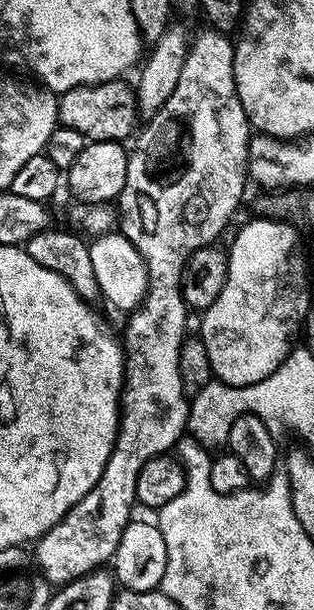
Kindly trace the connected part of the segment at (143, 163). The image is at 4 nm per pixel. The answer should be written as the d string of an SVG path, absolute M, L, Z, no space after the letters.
M206 29L199 36L192 38L189 43L189 50L186 57L183 58L183 68L181 69L181 78L177 81L177 89L173 89L173 93L169 93L169 101L165 101L165 105L156 115L150 116L146 120L147 124L134 136L133 144L127 157L127 172L125 173L125 189L119 194L117 200L118 226L121 233L132 243L137 249L137 253L141 253L141 257L147 266L147 295L143 298L142 303L126 316L127 328L124 329L123 335L121 331L121 342L123 344L123 355L125 364L123 367L123 394L119 397L119 432L115 438L115 448L109 457L109 461L105 465L105 469L101 473L101 477L97 481L97 489L89 489L89 497L85 497L85 501L81 501L81 505L77 505L77 509L73 509L73 513L69 513L69 517L65 517L67 521L57 521L57 525L53 525L53 529L49 529L33 547L33 558L39 568L39 574L46 577L47 582L52 585L62 585L72 583L74 579L80 579L83 575L89 575L93 571L100 570L104 565L110 564L114 555L117 553L118 542L121 540L122 531L128 522L133 519L131 510L136 510L137 500L135 490L137 489L137 473L141 473L141 465L145 465L145 461L149 461L153 457L170 452L184 438L187 431L187 408L189 406L189 396L187 390L183 387L181 381L181 345L187 331L187 314L189 308L187 302L183 300L183 267L187 263L188 257L202 247L210 247L216 242L215 239L227 226L231 223L231 218L235 215L235 210L239 207L239 202L243 199L243 186L248 186L249 179L247 176L247 150L251 144L251 136L253 128L245 109L241 105L241 101L237 97L237 89L235 88L235 74L233 73L233 61L235 60L235 43L232 42L224 32L214 29Z

